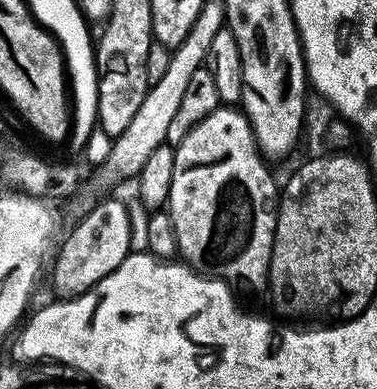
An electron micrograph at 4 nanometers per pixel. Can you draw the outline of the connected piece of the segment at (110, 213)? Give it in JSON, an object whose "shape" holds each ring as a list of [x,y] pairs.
{"shape":[[[106,198],[103,202],[94,202],[88,213],[81,215],[80,220],[68,233],[61,239],[58,253],[52,262],[52,270],[54,266],[54,290],[55,295],[62,298],[74,298],[78,294],[88,292],[88,288],[92,288],[100,280],[104,280],[104,276],[108,276],[108,272],[116,272],[116,268],[120,268],[120,264],[124,264],[124,260],[132,252],[130,241],[134,238],[134,226],[130,223],[130,214],[126,211],[126,206],[122,202],[117,202],[114,198]]]}

